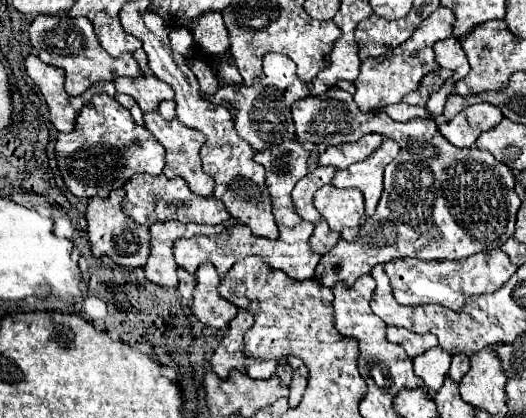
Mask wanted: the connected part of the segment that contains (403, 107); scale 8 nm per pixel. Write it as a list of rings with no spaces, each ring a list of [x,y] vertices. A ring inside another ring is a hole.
[[[397,102],[397,104],[391,104],[391,106],[385,106],[385,108],[377,108],[377,110],[383,110],[387,112],[393,120],[397,122],[407,122],[411,118],[417,118],[417,116],[427,116],[427,108],[417,108],[417,106],[409,106],[409,104],[403,104],[403,102]]]

